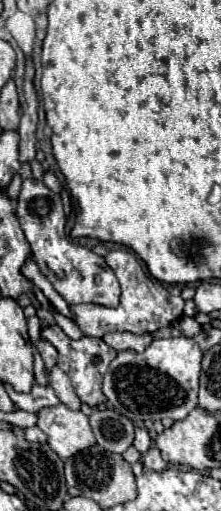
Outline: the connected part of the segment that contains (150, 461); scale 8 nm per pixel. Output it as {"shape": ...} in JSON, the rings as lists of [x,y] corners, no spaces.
{"shape":[[[151,446],[151,448],[143,454],[141,462],[143,462],[143,466],[149,468],[149,470],[165,470],[165,468],[167,468],[167,462],[161,458],[161,452],[159,452],[155,446]]]}

